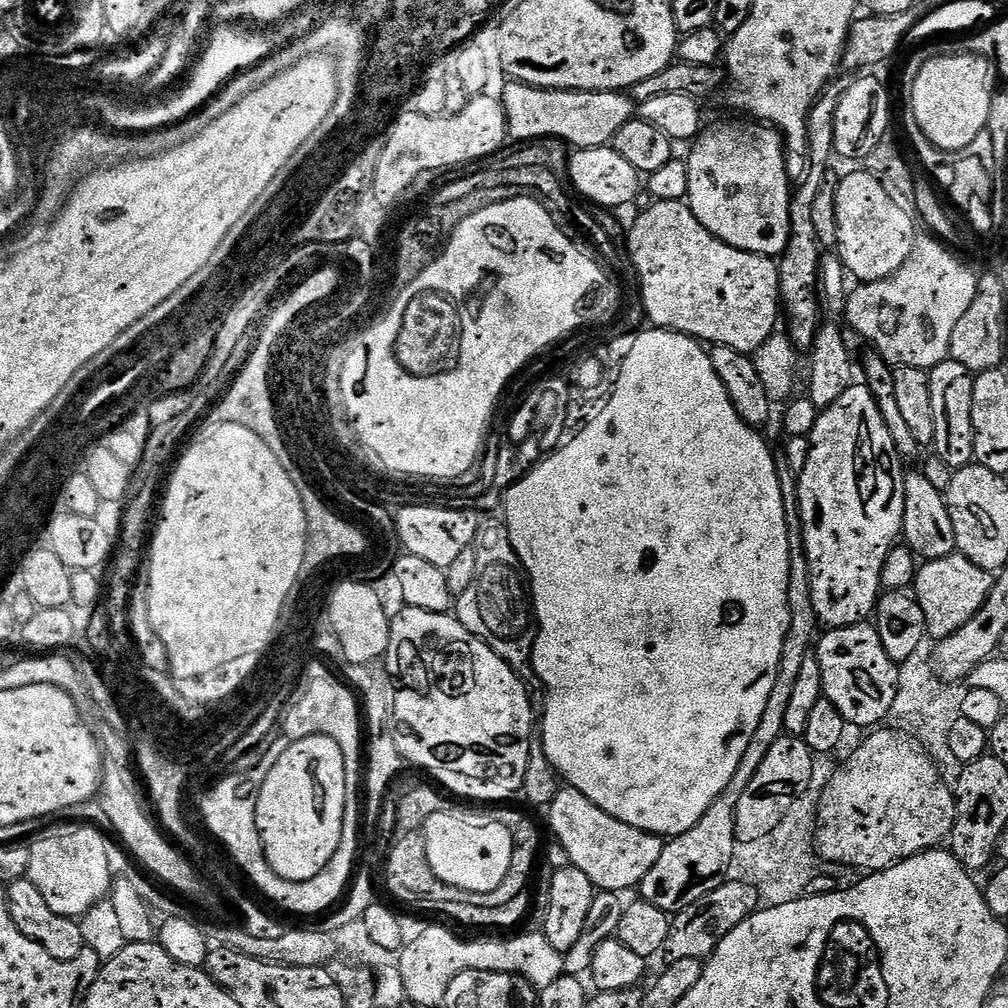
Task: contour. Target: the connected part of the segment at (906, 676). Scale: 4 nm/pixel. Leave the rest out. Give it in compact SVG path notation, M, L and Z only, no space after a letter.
M921 650L913 654L910 658L906 658L906 662L899 665L900 677L898 678L898 686L894 694L894 702L889 710L892 714L891 718L887 720L889 727L898 729L912 737L933 760L937 765L950 766L956 764L954 754L950 754L948 749L948 730L950 726L956 721L956 717L960 711L960 697L959 691L955 692L953 685L947 680L941 680L937 676L934 669L932 669L932 662L927 651Z

